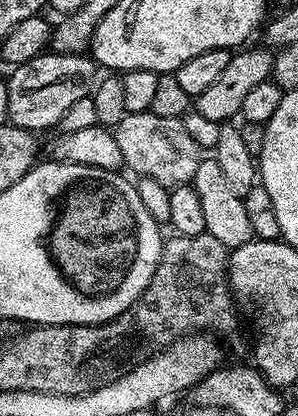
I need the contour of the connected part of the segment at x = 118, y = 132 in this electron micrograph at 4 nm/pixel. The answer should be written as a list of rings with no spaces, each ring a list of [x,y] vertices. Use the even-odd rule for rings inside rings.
[[[151,110],[125,114],[123,120],[114,128],[114,133],[118,140],[118,149],[124,157],[124,166],[132,169],[136,176],[158,180],[158,184],[169,188],[191,183],[194,172],[198,170],[202,151],[186,133],[183,118],[158,116]]]

